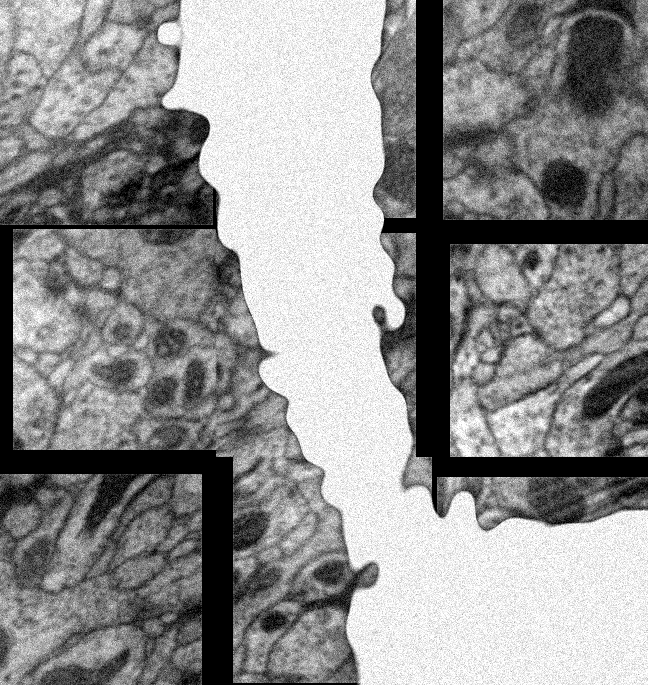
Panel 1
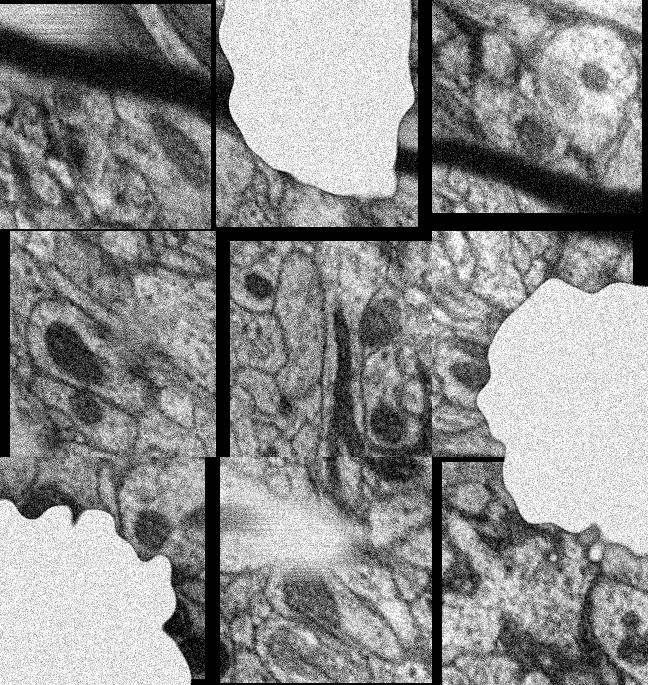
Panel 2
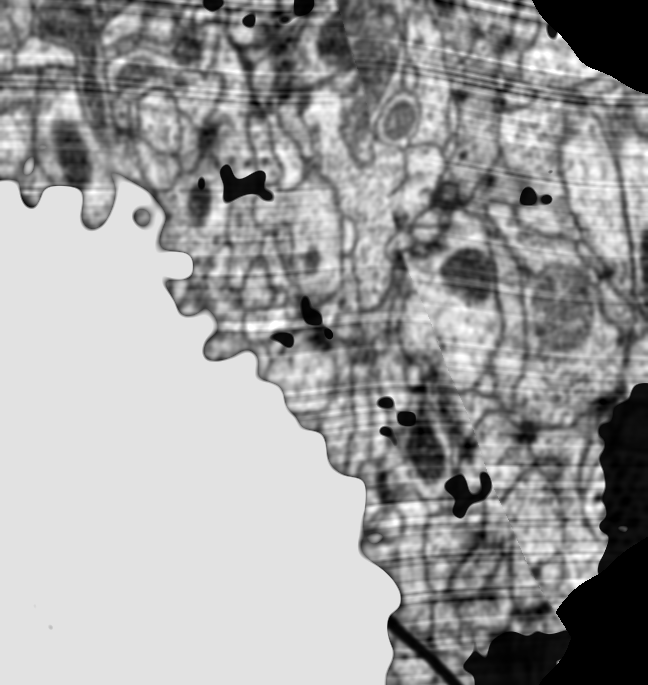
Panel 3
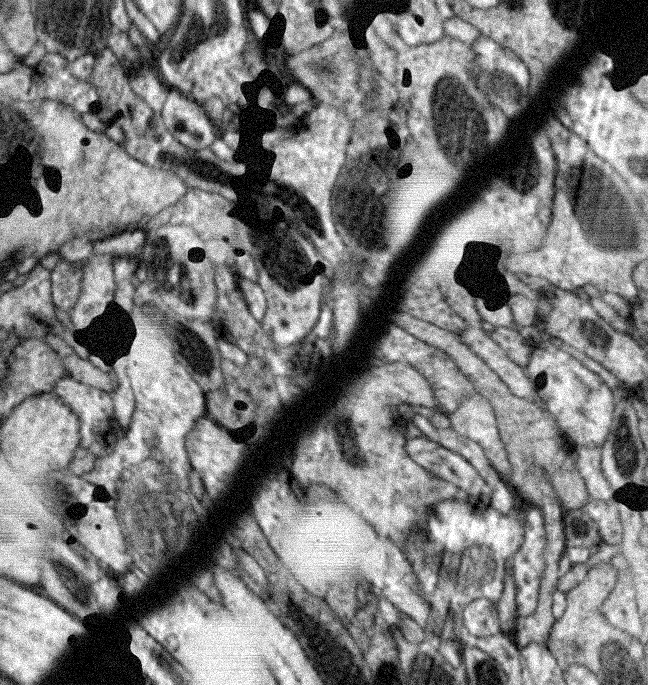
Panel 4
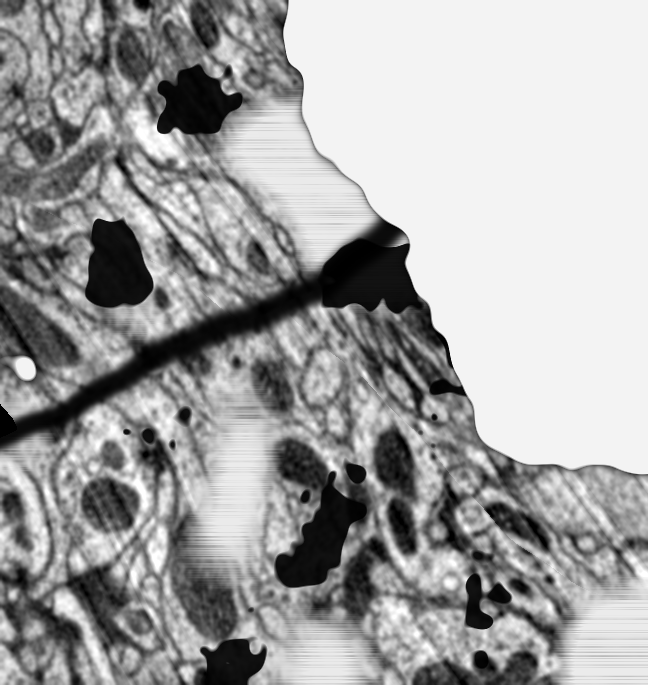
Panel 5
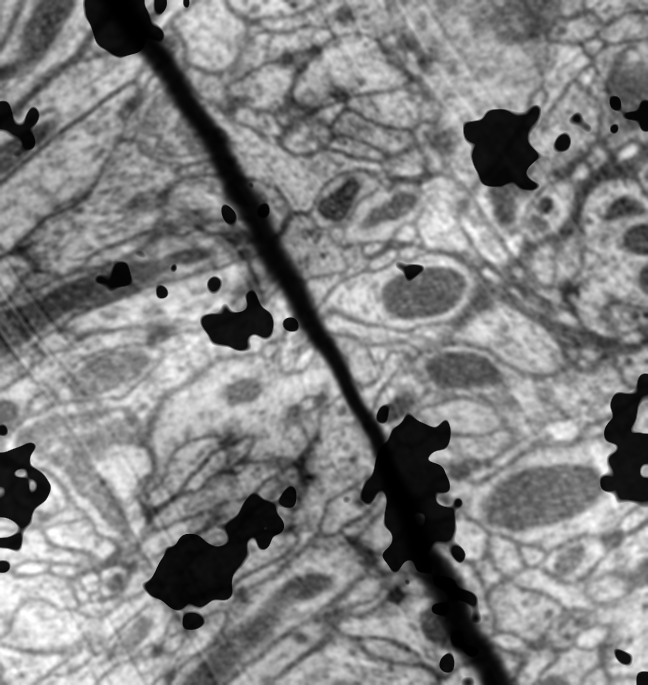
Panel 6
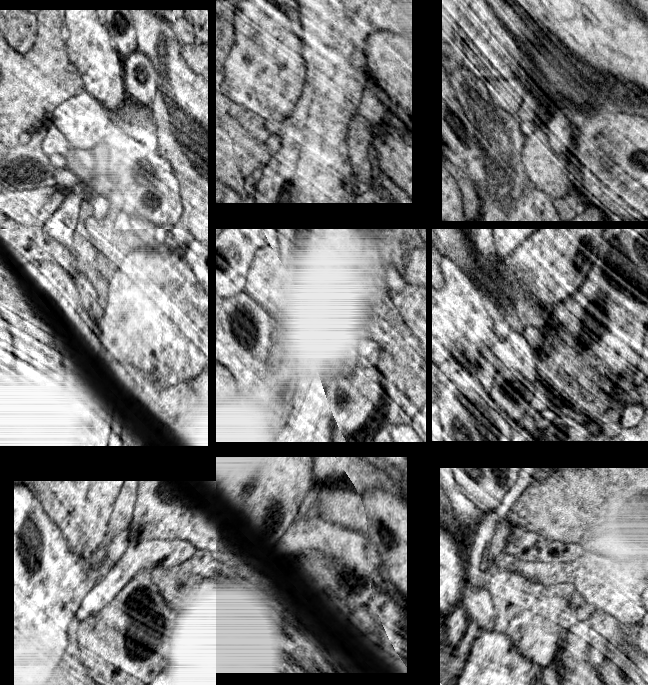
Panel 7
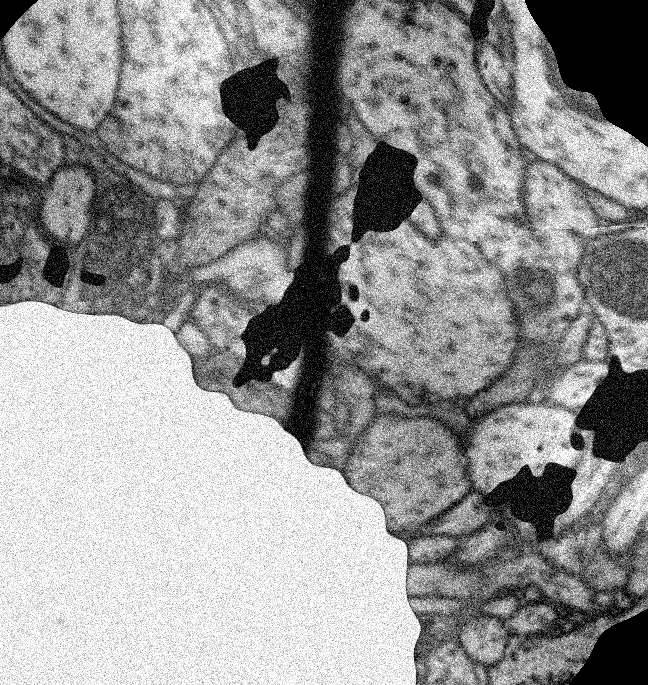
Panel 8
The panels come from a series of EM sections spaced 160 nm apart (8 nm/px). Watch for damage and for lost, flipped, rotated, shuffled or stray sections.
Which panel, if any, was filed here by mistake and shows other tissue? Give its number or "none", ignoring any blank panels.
8

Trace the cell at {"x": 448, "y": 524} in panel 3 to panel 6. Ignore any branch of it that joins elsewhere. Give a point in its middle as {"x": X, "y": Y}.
{"x": 351, "y": 146}

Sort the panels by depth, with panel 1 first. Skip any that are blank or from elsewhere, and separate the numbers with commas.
1, 7, 2, 4, 6, 5, 3

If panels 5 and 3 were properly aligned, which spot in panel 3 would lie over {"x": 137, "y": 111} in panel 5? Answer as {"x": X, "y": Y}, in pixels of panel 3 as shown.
{"x": 313, "y": 77}

